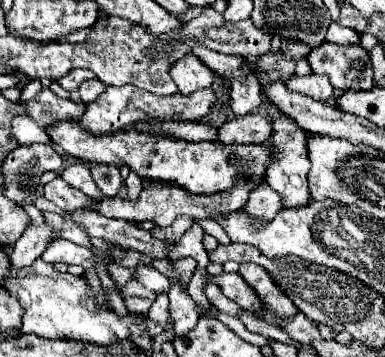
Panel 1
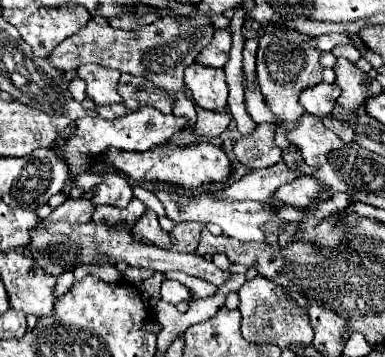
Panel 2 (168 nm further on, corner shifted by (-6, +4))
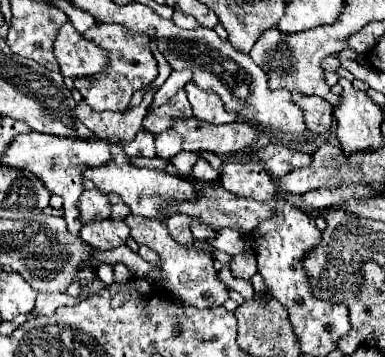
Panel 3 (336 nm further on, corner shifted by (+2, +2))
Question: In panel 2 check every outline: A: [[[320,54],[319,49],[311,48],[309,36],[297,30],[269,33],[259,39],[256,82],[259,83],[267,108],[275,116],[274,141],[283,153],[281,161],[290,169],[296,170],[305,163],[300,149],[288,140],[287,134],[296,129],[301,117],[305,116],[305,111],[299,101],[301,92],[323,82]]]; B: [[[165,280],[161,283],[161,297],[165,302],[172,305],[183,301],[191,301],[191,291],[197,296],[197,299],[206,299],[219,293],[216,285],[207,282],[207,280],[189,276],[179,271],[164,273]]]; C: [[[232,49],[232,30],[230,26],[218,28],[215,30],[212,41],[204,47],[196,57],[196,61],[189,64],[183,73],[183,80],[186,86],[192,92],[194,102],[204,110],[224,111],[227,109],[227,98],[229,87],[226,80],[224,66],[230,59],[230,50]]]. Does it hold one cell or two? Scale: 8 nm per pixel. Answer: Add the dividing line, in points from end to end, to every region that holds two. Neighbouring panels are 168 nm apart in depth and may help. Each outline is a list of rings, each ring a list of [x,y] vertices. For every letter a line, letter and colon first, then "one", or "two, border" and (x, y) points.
A: one
B: two, border (165, 279), (172, 278), (179, 281), (189, 290)
C: two, border (194, 61), (213, 67), (223, 67)

